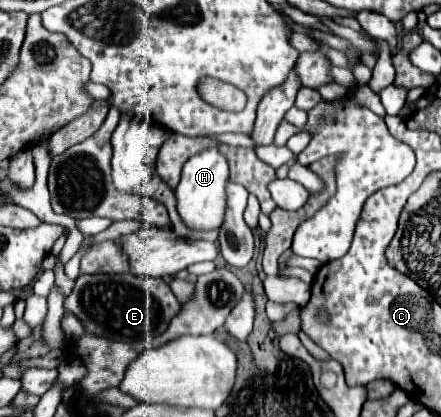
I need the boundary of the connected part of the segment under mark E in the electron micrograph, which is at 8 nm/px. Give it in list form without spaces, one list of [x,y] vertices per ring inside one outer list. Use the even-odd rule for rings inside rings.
[[[132,273],[80,275],[74,291],[64,301],[64,309],[78,317],[88,333],[130,343],[162,335],[172,317],[182,309],[182,303],[174,297],[174,293],[162,293],[162,279],[146,279]]]

